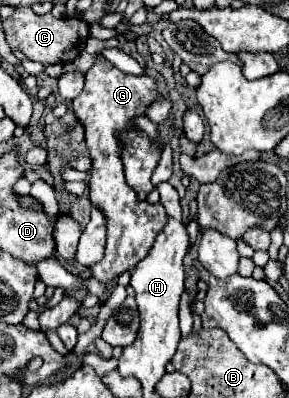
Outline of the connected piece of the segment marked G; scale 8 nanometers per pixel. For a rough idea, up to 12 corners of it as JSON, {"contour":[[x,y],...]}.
{"contour":[[105,57],[73,113],[93,159],[89,199],[107,217],[105,285],[149,253],[163,205],[135,197],[121,131],[163,95]]}

